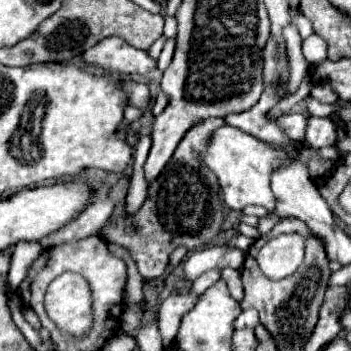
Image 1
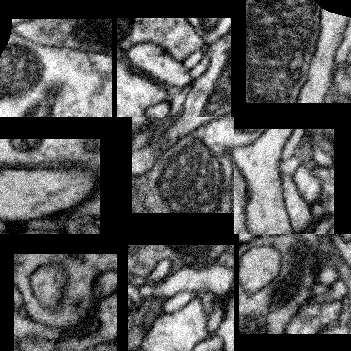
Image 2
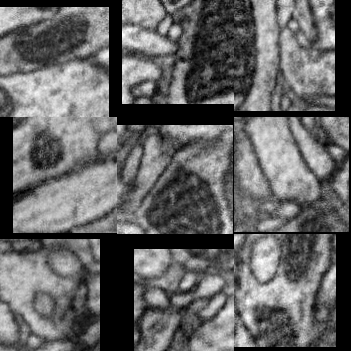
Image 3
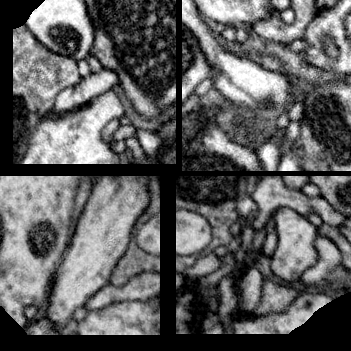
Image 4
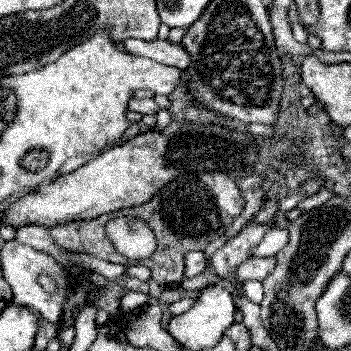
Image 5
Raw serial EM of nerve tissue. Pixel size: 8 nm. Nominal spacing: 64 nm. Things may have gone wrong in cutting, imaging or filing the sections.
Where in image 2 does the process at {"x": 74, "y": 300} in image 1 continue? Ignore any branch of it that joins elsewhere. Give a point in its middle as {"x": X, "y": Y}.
{"x": 48, "y": 283}

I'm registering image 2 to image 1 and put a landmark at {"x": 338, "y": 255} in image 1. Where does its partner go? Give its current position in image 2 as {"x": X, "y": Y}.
{"x": 315, "y": 279}

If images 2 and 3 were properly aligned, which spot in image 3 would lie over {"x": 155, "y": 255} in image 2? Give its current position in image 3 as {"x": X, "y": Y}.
{"x": 180, "y": 264}

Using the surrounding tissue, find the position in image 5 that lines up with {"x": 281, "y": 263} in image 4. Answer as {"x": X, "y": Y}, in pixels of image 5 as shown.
{"x": 183, "y": 325}

